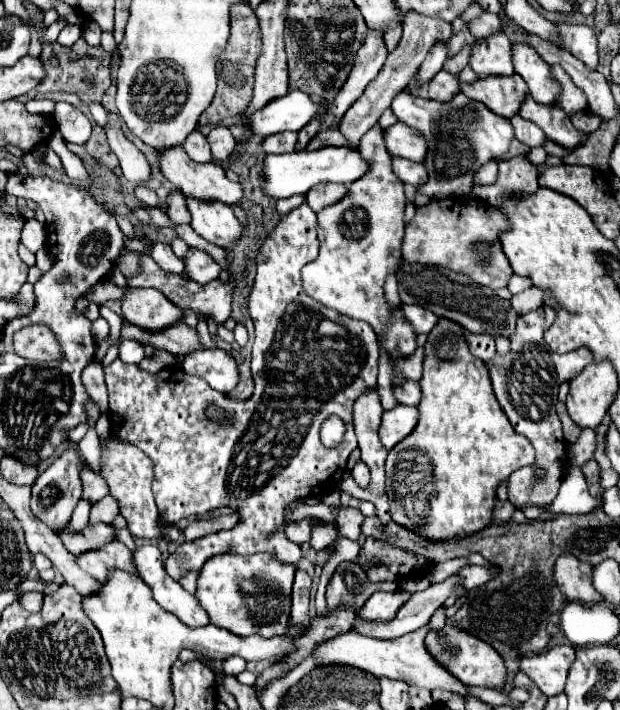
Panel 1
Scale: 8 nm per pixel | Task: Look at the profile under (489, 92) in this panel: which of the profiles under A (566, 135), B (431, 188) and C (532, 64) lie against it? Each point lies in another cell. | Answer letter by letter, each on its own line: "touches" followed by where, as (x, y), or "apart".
A: touches (522, 105)
B: touches (484, 105)
C: touches (523, 81)

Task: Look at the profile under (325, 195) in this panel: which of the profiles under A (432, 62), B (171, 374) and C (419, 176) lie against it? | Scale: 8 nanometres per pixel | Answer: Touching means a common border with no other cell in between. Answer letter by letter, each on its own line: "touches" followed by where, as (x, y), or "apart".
A: apart
B: touches (310, 207)
C: apart

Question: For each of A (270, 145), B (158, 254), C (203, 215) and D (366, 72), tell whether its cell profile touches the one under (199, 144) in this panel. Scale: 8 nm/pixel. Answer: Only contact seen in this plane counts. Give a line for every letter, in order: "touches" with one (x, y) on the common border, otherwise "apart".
A: apart
B: apart
C: apart
D: apart

